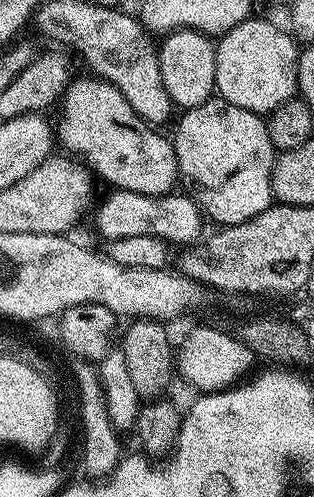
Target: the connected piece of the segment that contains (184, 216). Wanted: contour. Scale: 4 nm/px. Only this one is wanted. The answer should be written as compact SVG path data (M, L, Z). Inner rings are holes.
M120 189L109 194L113 195L107 196L97 207L97 231L105 241L150 235L164 239L170 245L176 243L189 245L198 238L196 235L201 231L203 219L197 204L189 198L188 194L144 195Z

